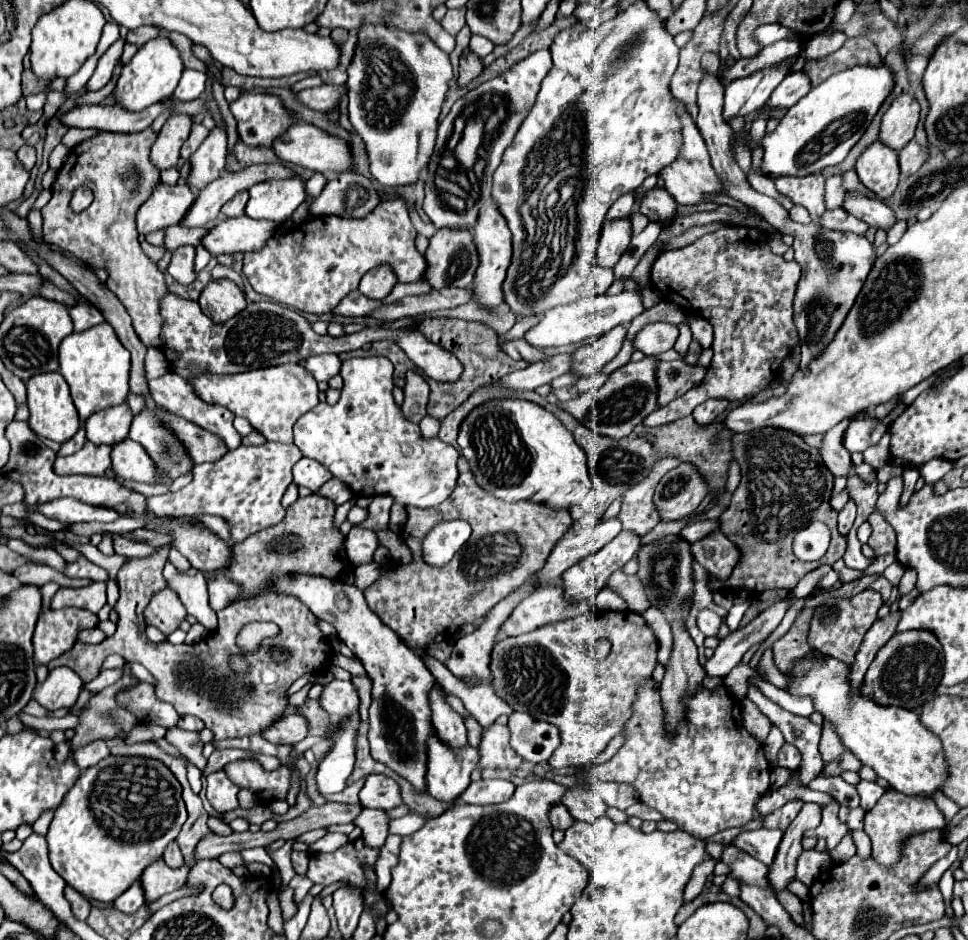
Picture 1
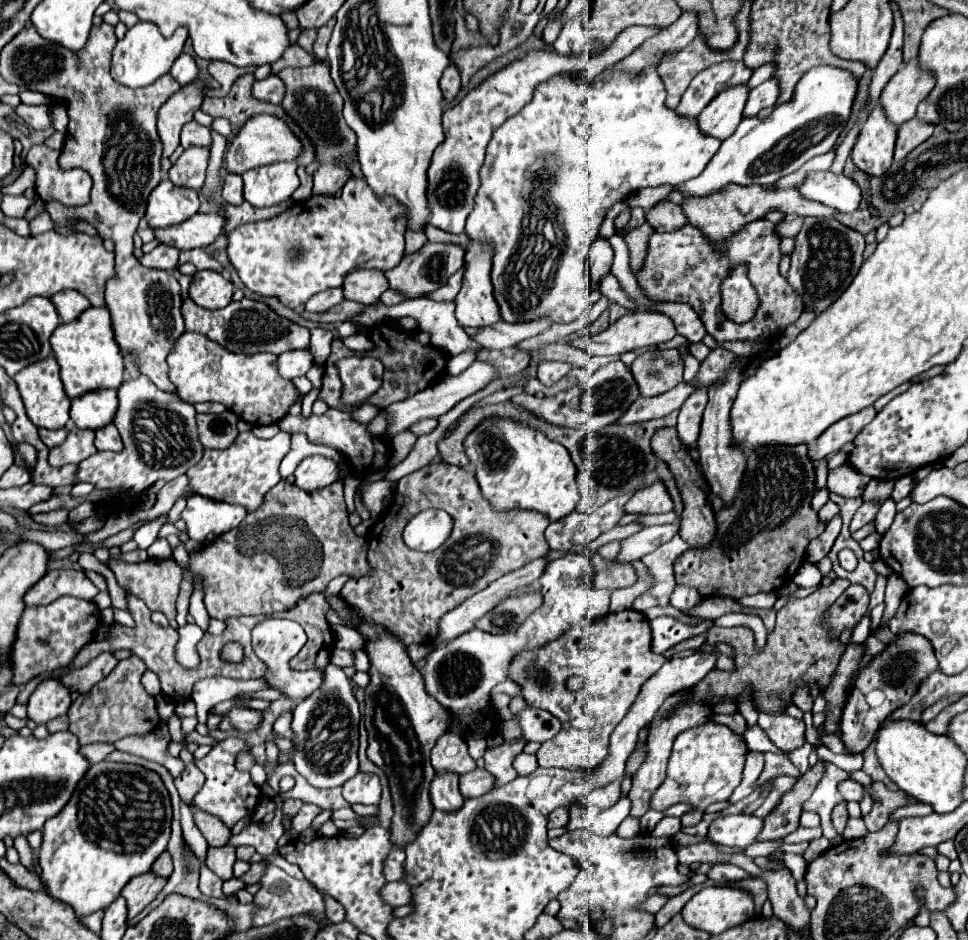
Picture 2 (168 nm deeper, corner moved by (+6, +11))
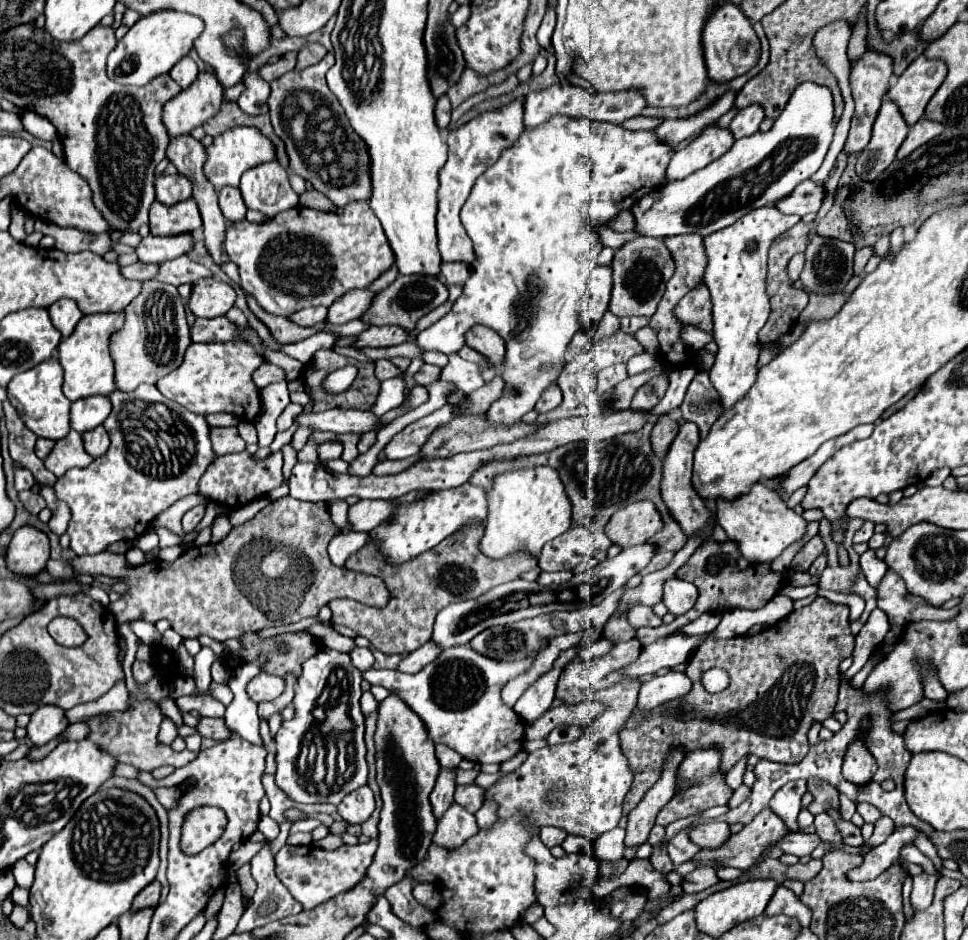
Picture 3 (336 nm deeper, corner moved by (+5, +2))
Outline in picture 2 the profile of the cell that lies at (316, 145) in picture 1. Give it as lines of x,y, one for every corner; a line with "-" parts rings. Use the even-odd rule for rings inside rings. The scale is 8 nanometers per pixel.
262,114
262,116
250,118
236,134
226,154
226,168
234,174
242,174
256,166
266,166
266,164
274,164
282,160
296,160
302,152
304,152
304,146
300,138
288,128
288,124
282,118

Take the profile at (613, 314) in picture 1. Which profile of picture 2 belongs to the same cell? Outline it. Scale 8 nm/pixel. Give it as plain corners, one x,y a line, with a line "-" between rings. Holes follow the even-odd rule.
540,316
536,320
530,322
518,322
518,324
508,324
508,322
496,322
492,326
482,328
482,332
478,336
474,336
474,340
488,348
488,350
502,350
508,346
516,346
518,342
526,340
526,338
534,338
538,334
542,334
544,330
548,330
552,326
552,318
550,316

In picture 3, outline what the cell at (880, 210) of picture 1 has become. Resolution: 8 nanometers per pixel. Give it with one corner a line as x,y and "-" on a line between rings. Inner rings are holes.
811,179
799,183
787,197
775,201
775,207
785,215
807,215
817,213
823,199
823,187
815,185

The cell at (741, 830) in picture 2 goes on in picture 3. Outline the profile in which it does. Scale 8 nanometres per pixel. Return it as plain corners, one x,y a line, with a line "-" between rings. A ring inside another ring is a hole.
723,821
699,823
689,831
689,839
701,849
715,849
729,839
729,825

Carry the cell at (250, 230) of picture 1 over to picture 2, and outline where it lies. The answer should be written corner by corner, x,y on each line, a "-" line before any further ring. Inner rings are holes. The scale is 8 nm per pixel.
198,212
190,220
178,226
160,228
154,232
162,244
174,244
180,250
190,250
190,248
210,246
218,236
224,234
224,226
226,226
226,218
222,214

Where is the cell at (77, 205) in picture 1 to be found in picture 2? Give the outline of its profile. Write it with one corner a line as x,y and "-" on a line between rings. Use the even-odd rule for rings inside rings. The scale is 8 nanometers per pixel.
44,144
34,146
28,152
28,164
36,168
36,192
42,200
58,200
64,206
82,206
90,200
90,192
92,188
92,179
84,170
62,170
58,166
58,150
52,150

